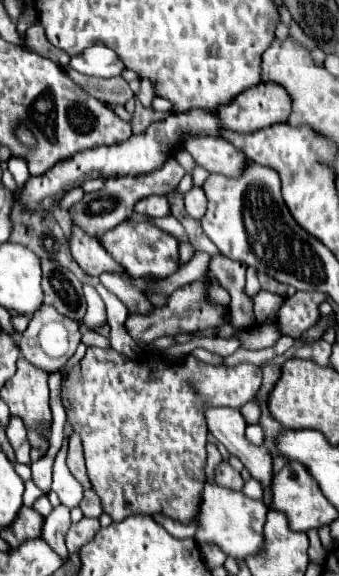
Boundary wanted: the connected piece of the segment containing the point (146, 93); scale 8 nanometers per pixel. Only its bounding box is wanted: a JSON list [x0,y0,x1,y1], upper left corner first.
[138,80,156,108]

